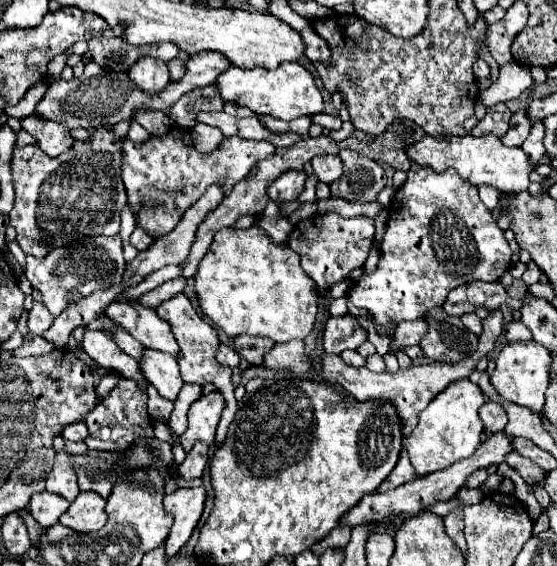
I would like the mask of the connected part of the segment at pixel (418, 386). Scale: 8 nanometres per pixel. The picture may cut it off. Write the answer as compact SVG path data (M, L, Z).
M489 309L489 317L483 319L483 333L479 335L479 347L475 353L471 353L465 361L455 361L455 363L425 363L425 365L417 365L411 367L407 371L399 369L397 373L371 373L367 367L349 367L343 363L343 359L339 355L323 355L323 367L321 367L321 377L325 381L331 383L339 383L343 385L343 389L353 395L357 401L389 401L399 415L401 421L401 433L405 437L409 437L409 433L415 429L417 425L417 417L419 413L433 401L433 397L437 397L437 393L441 393L449 383L469 377L477 363L489 355L493 351L493 345L497 341L497 337L503 331L503 313L501 309Z

